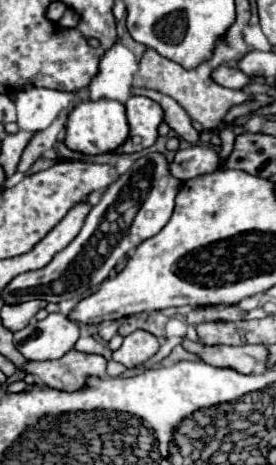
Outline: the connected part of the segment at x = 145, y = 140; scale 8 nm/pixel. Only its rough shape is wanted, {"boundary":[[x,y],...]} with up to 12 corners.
{"boundary":[[147,97],[127,103],[129,149],[151,147],[159,137],[163,109]]}

